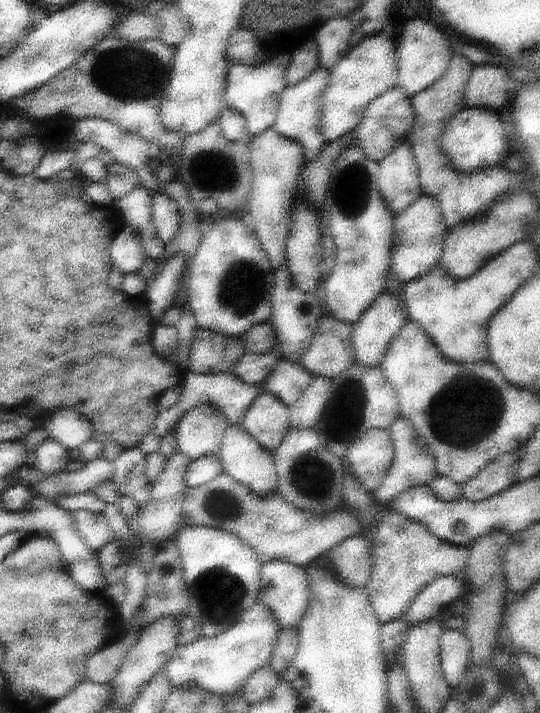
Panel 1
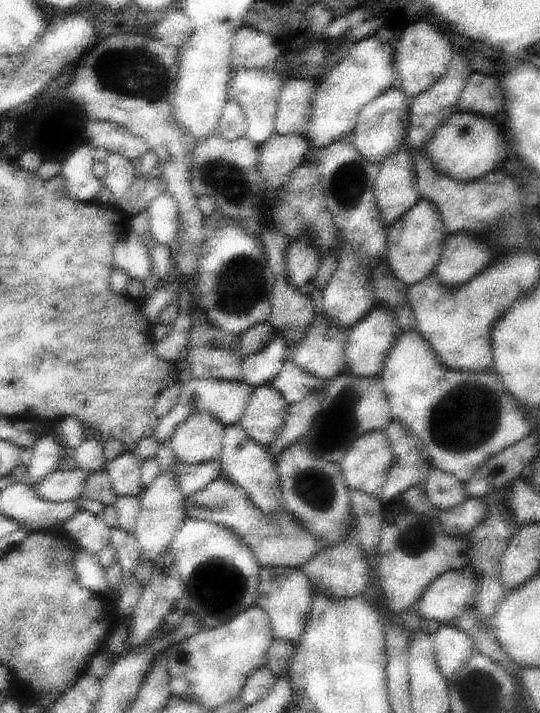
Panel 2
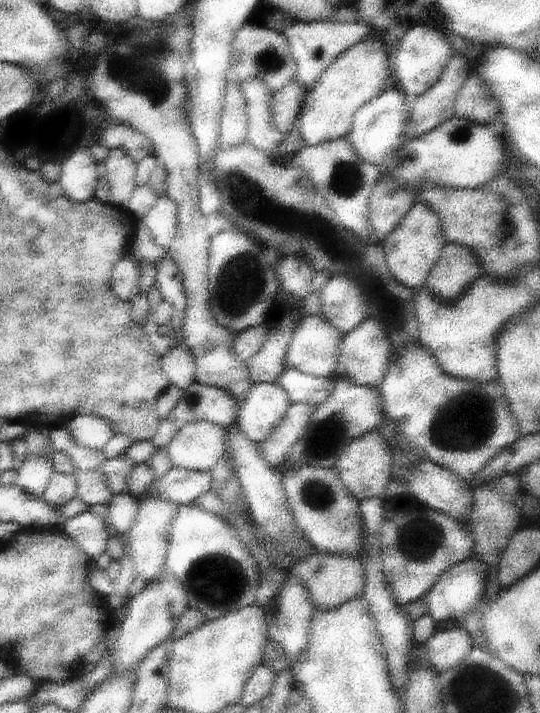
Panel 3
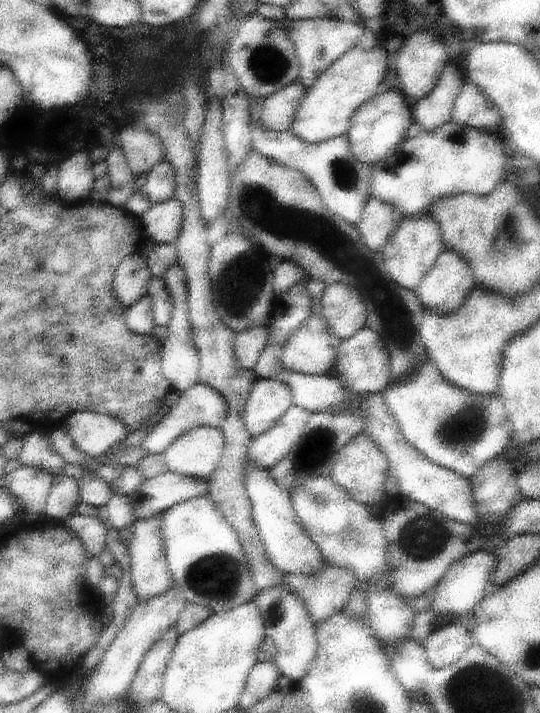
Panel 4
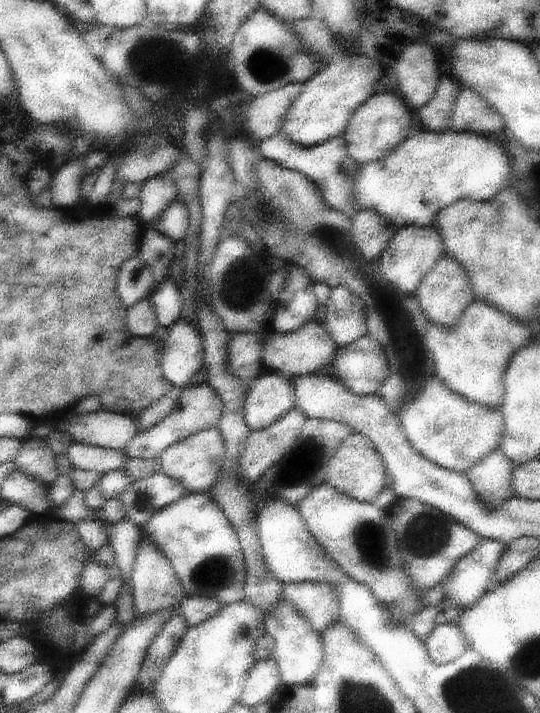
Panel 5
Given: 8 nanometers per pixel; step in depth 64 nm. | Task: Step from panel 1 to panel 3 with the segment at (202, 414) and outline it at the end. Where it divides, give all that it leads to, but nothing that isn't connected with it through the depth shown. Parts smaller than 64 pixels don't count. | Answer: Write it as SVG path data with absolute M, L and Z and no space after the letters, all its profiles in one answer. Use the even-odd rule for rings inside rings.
M195 420L171 440L167 454L175 468L213 472L227 456L227 430L207 420Z

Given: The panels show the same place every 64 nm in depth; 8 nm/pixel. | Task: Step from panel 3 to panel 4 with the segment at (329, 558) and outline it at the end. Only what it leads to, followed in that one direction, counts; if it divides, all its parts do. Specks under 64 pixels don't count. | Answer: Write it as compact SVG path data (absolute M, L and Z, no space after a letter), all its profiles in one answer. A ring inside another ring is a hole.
M327 564L321 572L317 574L309 574L309 576L303 576L303 574L285 574L283 576L283 584L289 592L295 592L309 608L309 614L311 614L311 620L315 620L315 626L329 620L331 616L337 616L339 612L345 610L345 604L349 600L349 596L361 588L365 588L365 584L349 570L345 568L339 568L335 564Z

